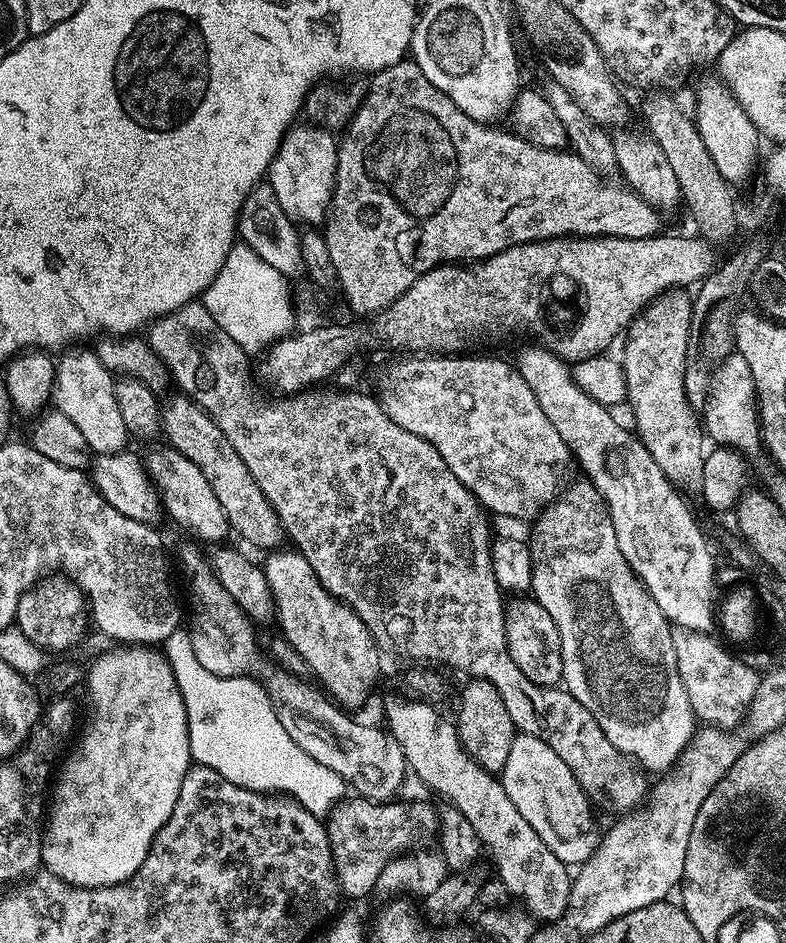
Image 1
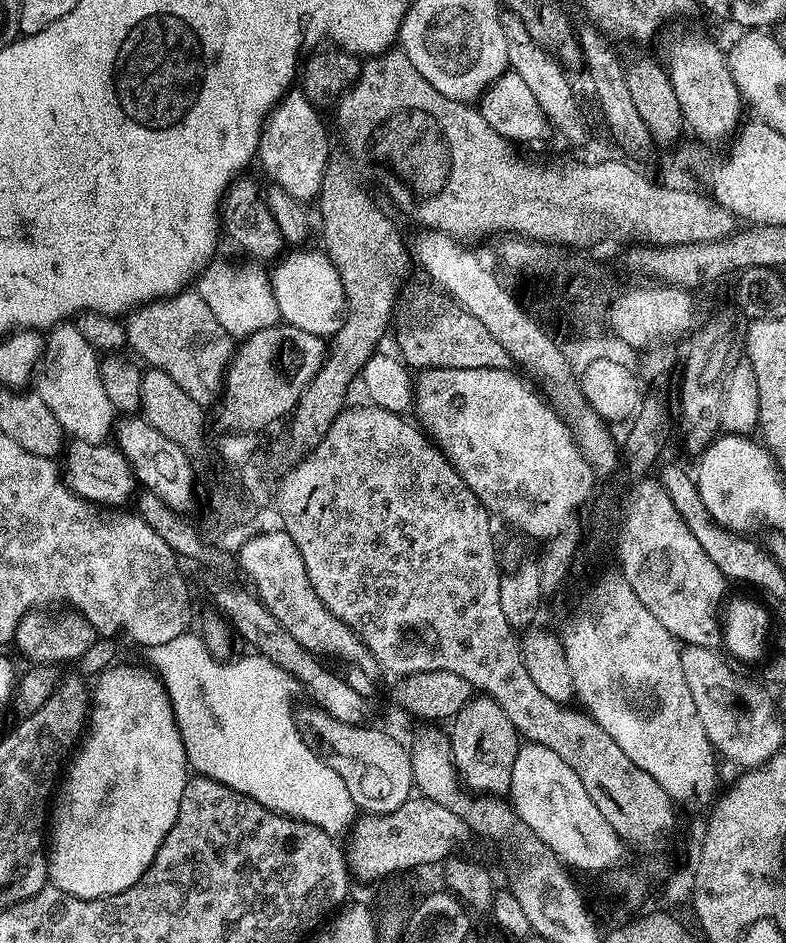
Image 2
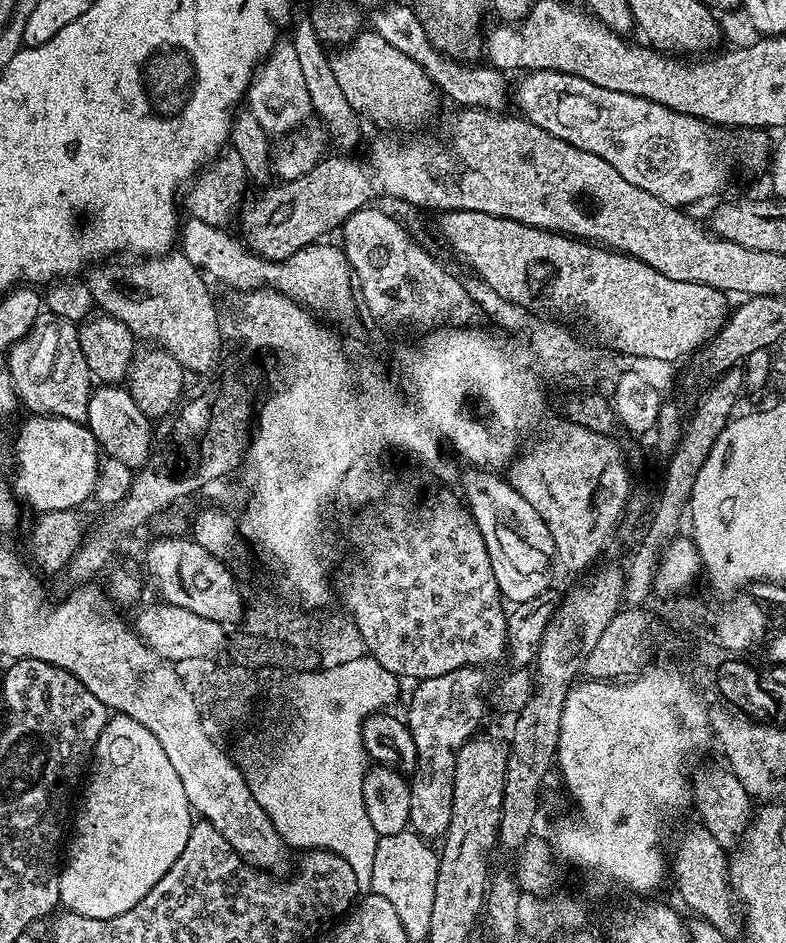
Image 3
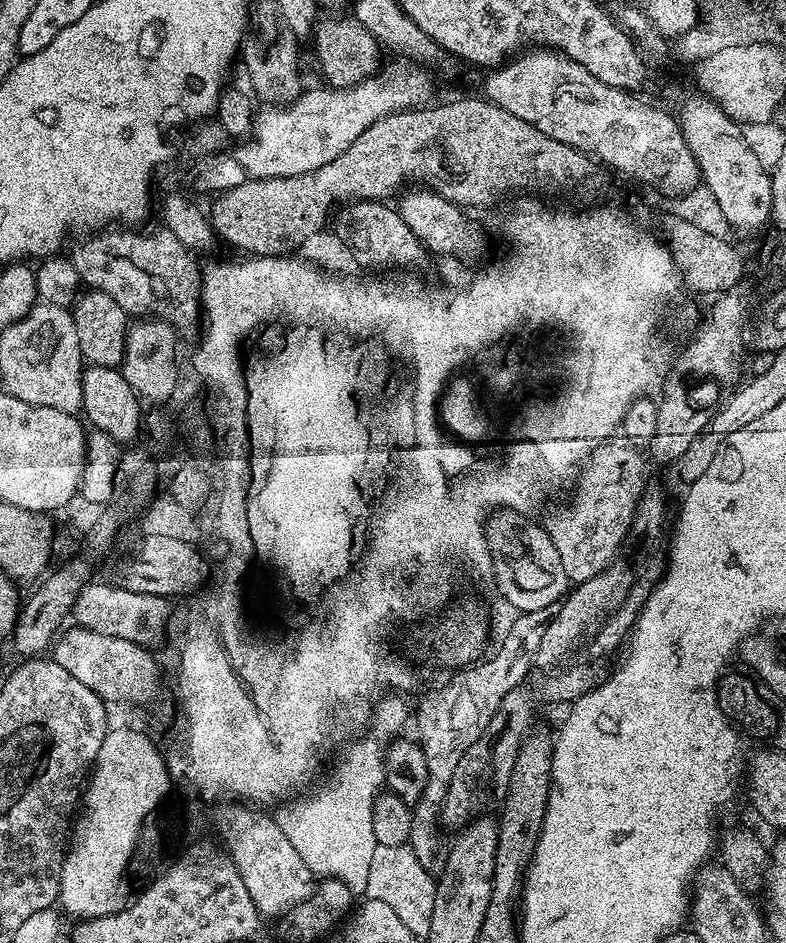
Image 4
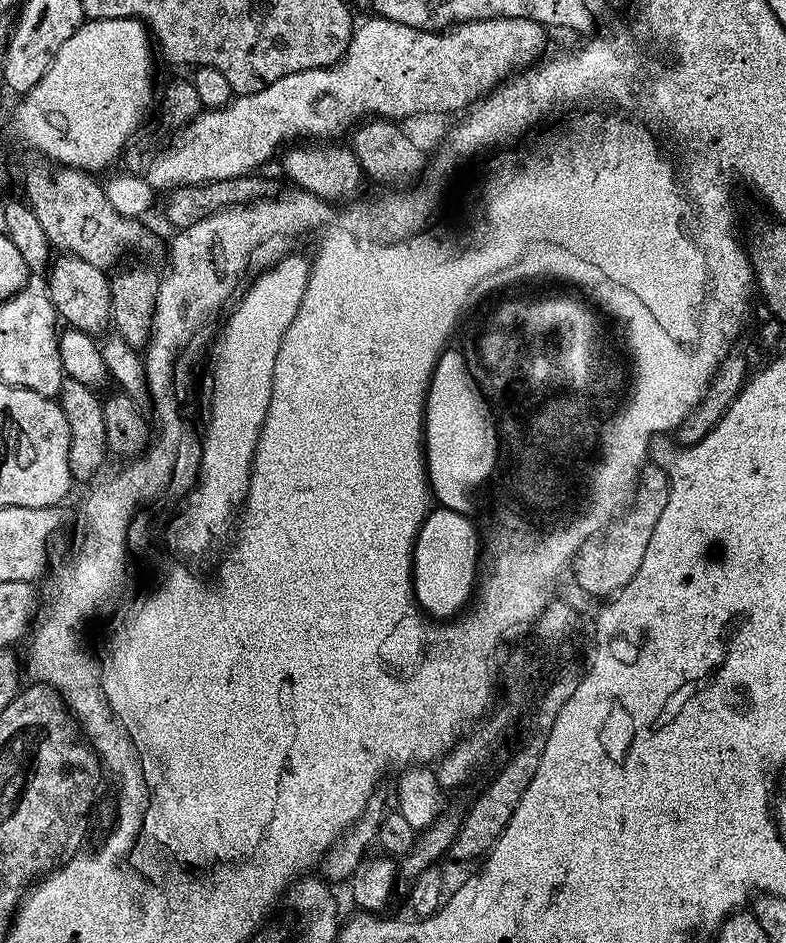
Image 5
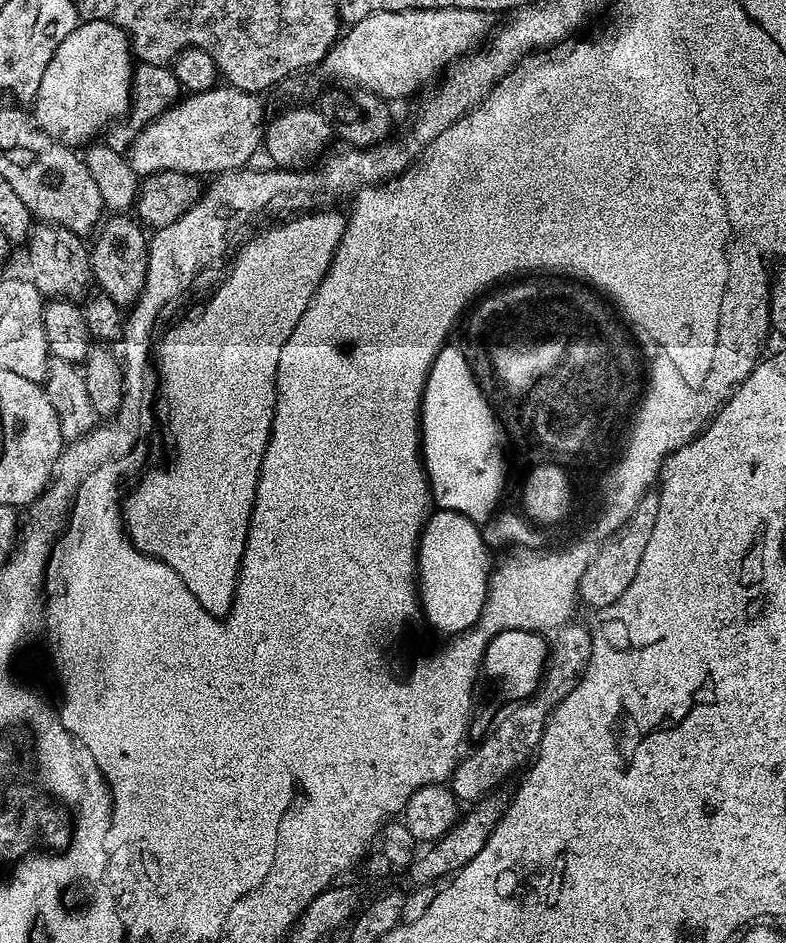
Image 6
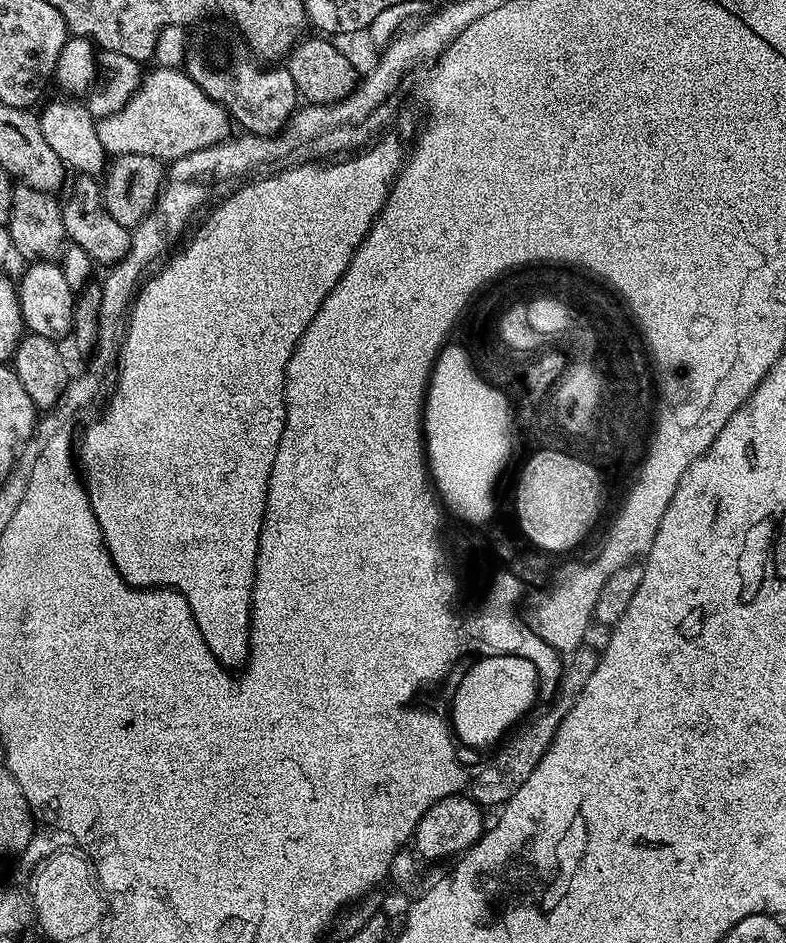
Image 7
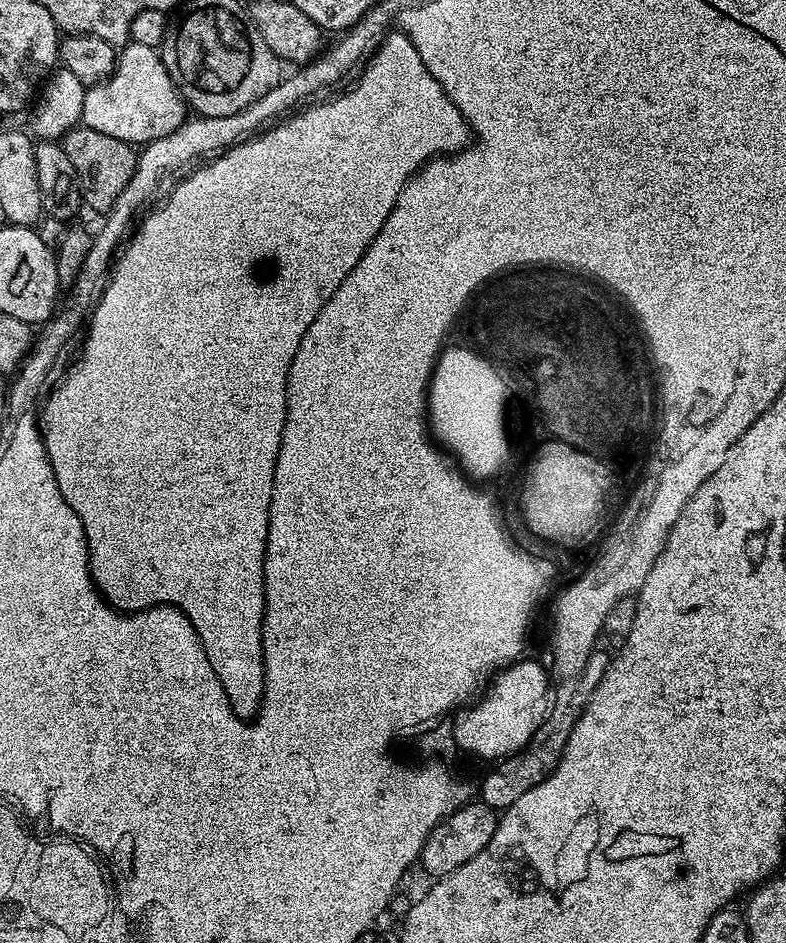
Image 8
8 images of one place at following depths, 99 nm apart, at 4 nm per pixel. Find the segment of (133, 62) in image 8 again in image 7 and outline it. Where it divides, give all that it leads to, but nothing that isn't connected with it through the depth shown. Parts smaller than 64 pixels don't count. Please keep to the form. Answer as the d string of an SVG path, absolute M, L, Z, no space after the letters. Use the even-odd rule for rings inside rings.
M159 66L153 67L153 69L153 72L145 71L143 73L138 90L132 95L130 102L126 102L126 106L122 110L118 110L109 116L99 117L99 119L96 120L98 139L102 142L102 146L108 154L111 154L113 157L118 157L127 152L130 154L146 154L147 156L153 156L155 160L161 162L171 162L174 160L181 160L186 154L190 154L194 150L209 148L210 146L220 144L222 141L229 139L230 133L233 131L231 128L234 128L234 124L228 115L228 111L225 110L224 105L214 102L214 98L210 98L206 95L188 76L187 71L181 70L180 68L164 68Z

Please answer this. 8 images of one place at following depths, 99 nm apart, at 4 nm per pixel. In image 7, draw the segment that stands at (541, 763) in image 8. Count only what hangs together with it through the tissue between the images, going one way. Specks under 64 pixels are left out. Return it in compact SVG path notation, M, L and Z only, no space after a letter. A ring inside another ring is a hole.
M581 646L567 657L564 673L560 676L560 685L552 701L543 706L536 706L518 724L514 731L493 751L492 761L473 775L470 780L470 795L485 810L499 809L512 797L514 790L534 774L534 766L542 762L542 754L554 742L554 734L558 734L558 726L562 726L562 718L570 714L570 706L578 702L578 694L582 694L582 686L590 682L590 674L594 674L594 666L598 663L597 649ZM544 707L544 708L541 708Z

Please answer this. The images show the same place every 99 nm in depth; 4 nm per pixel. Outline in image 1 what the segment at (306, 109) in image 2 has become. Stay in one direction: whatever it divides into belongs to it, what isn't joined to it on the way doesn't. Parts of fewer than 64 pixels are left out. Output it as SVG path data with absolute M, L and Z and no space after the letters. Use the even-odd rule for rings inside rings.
M293 126L288 129L272 165L268 167L266 182L274 188L278 205L293 221L304 226L320 226L330 215L332 192L336 186L338 140L325 128L303 127Z

